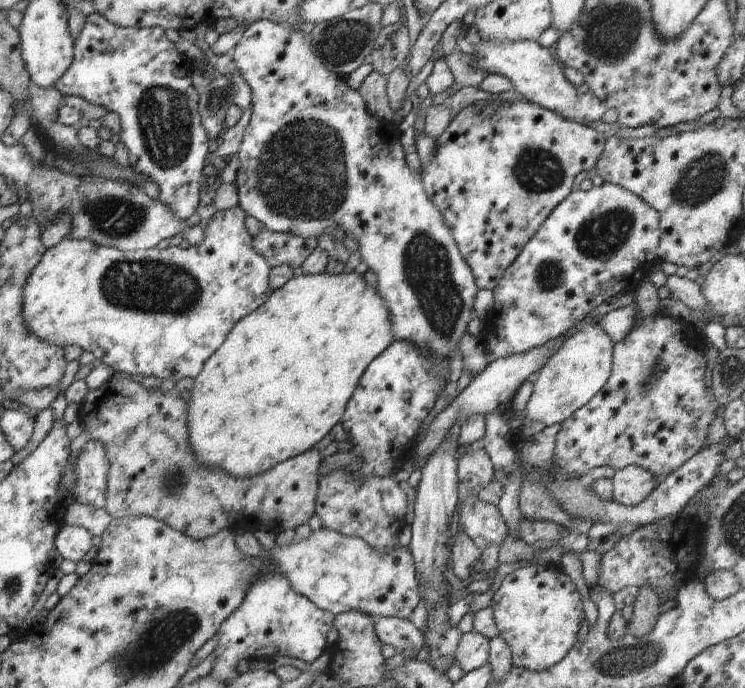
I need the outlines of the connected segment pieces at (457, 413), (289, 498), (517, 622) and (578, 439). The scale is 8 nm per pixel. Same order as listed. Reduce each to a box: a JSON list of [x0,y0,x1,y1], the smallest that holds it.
[[392,335,566,482],[78,371,323,539],[491,564,585,671],[553,279,720,479]]

